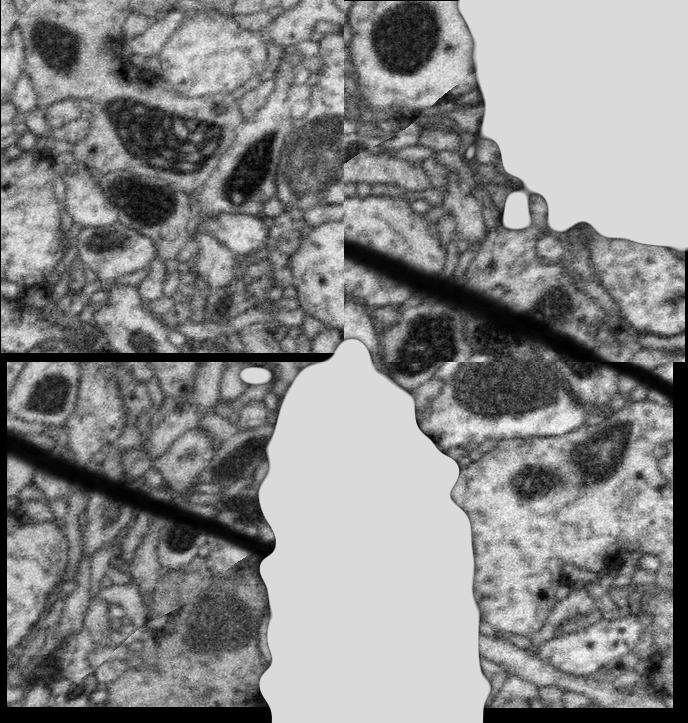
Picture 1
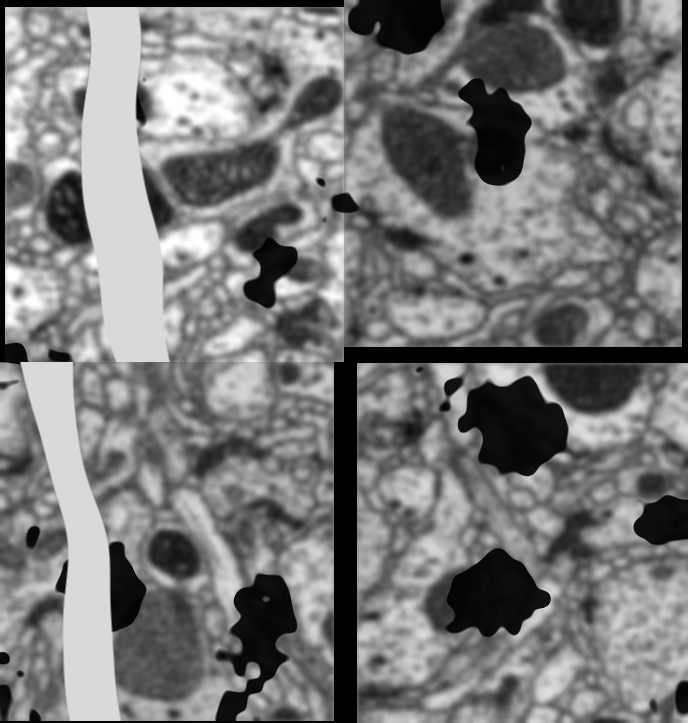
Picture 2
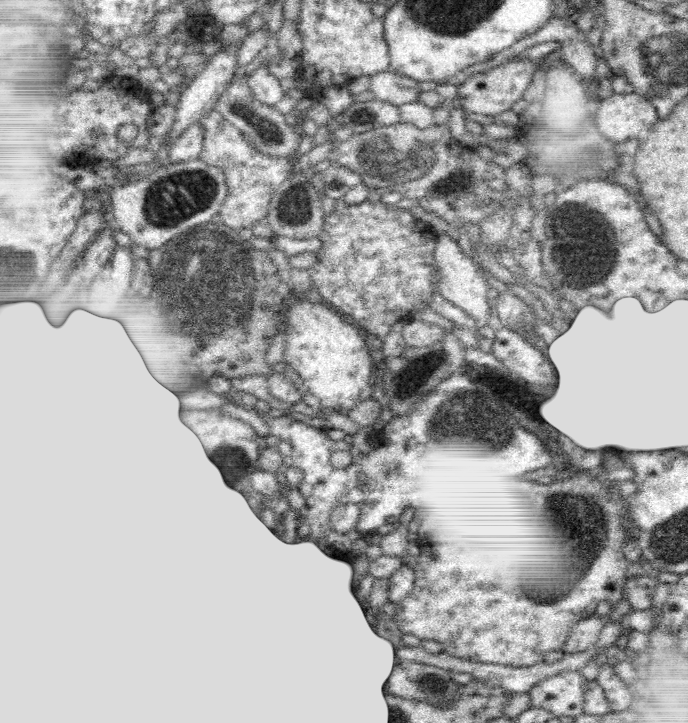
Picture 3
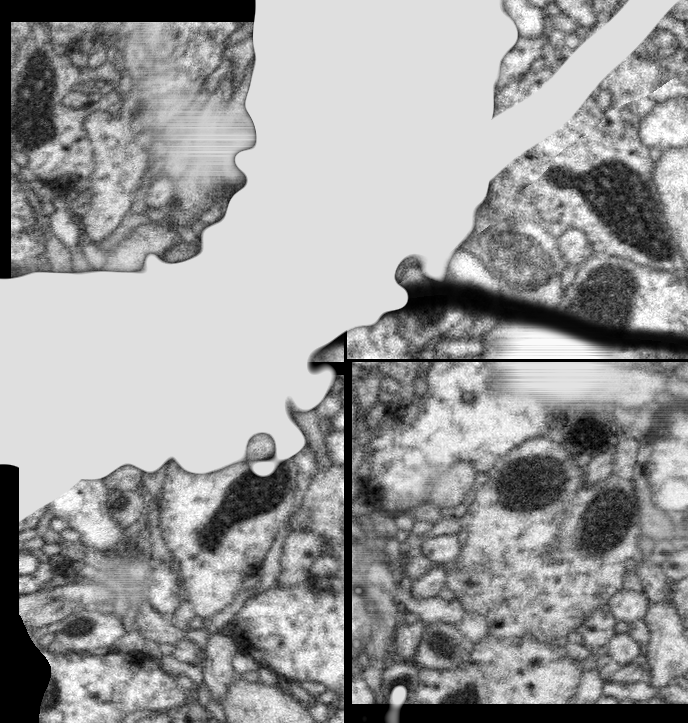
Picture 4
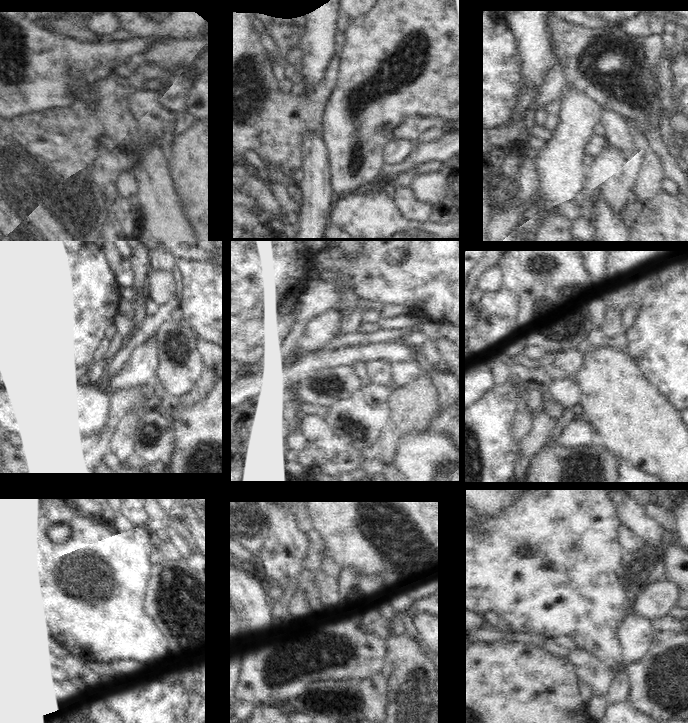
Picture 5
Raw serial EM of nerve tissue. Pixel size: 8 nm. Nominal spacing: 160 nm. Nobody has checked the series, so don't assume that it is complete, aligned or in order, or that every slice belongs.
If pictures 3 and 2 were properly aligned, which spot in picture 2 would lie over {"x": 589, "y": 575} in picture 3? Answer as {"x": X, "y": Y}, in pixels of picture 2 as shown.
{"x": 408, "y": 202}

